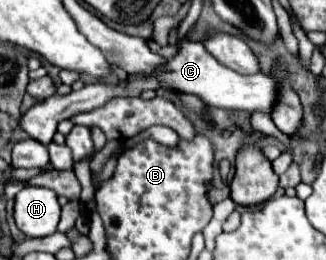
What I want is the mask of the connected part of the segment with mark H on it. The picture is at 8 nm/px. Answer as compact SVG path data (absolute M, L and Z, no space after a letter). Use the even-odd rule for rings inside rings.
M26 186L16 194L16 226L32 238L44 238L56 232L60 220L60 202L54 190Z

